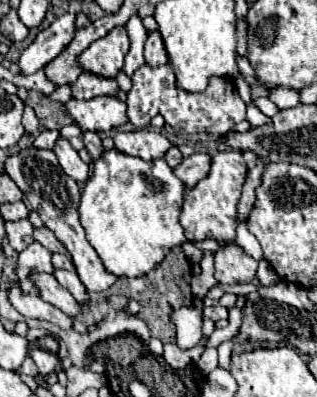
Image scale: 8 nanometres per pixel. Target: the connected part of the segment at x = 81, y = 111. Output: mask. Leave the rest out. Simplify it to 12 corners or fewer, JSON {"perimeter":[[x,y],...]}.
{"perimeter":[[116,97],[70,99],[66,115],[82,131],[110,131],[128,121]]}

